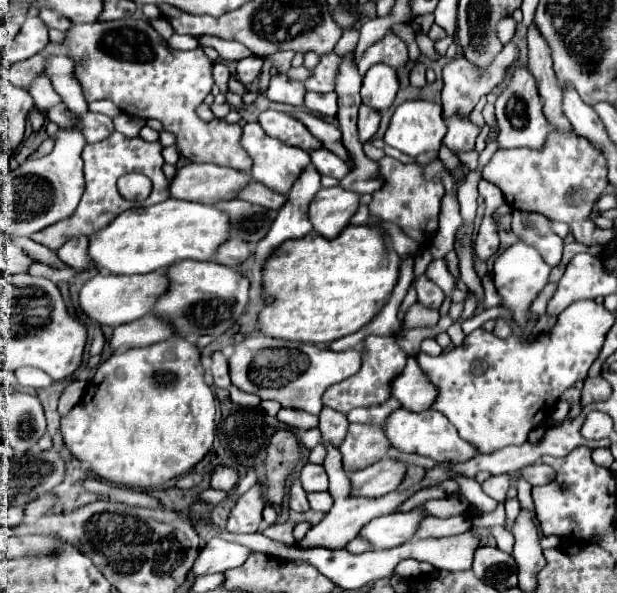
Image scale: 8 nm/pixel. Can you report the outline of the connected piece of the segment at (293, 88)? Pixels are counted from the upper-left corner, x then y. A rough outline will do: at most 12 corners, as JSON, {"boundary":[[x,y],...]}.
{"boundary":[[283,73],[271,77],[271,101],[303,107],[307,89]]}

